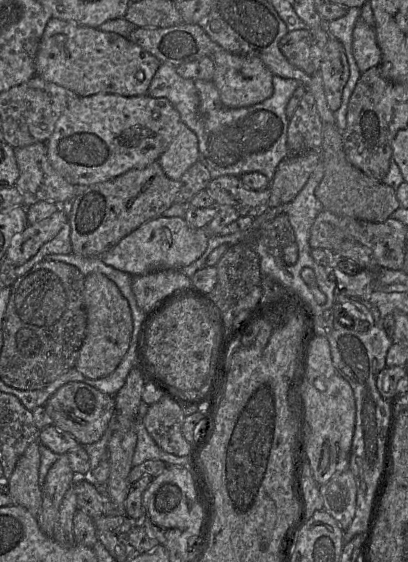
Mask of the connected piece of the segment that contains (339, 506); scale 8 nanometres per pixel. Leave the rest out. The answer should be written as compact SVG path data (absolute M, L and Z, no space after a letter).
M348 469L334 475L327 483L320 485L323 510L329 513L346 530L356 511L357 486L354 475Z

